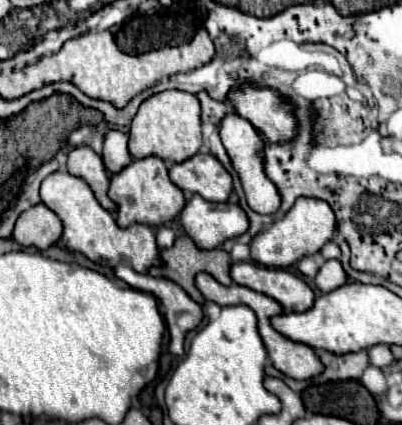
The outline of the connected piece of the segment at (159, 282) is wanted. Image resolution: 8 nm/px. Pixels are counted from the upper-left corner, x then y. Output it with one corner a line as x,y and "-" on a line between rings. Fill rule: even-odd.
121,263
115,267
115,277
123,279
125,283
129,283
131,287
135,289
141,289
141,291
147,291
147,293
153,293
159,303
163,305
163,315
165,315
165,323
167,323
167,329
169,329
169,337
171,337
171,343
169,343
169,351
175,353
175,355
183,355
183,339
185,339
185,333
195,329
201,319
203,319
203,309
197,301
193,301
179,285
175,285
171,279
165,279
165,277
151,277
147,273
137,273
133,271
129,265

